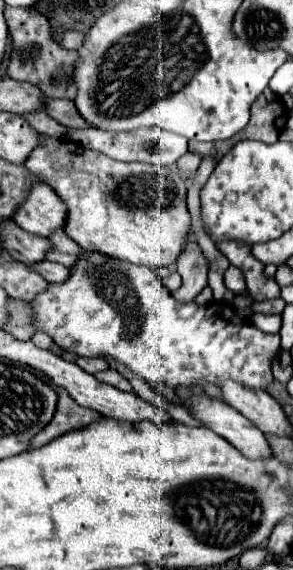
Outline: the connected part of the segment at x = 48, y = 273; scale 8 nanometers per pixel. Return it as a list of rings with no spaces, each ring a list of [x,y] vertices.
[[[40,261],[40,263],[26,265],[26,267],[40,273],[50,283],[60,283],[60,281],[64,281],[68,277],[68,267],[64,267],[60,263],[52,263],[52,261]]]

